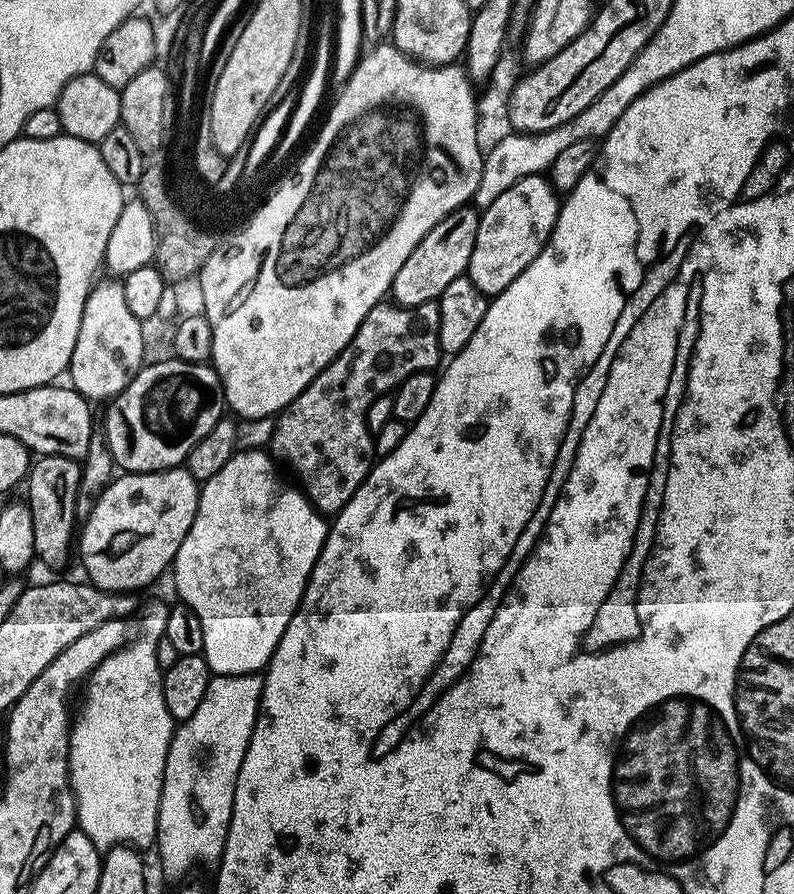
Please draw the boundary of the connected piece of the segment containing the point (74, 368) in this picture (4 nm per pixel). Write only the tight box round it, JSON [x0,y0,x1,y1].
[68,278,144,402]

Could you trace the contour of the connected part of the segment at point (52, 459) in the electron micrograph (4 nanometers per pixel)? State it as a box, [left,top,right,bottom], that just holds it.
[26,456,81,564]

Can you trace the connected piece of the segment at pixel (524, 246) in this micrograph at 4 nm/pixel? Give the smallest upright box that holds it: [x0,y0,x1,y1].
[466,176,562,298]

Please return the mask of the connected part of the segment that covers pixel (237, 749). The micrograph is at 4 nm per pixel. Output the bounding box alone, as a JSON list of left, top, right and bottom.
[154,675,263,876]

